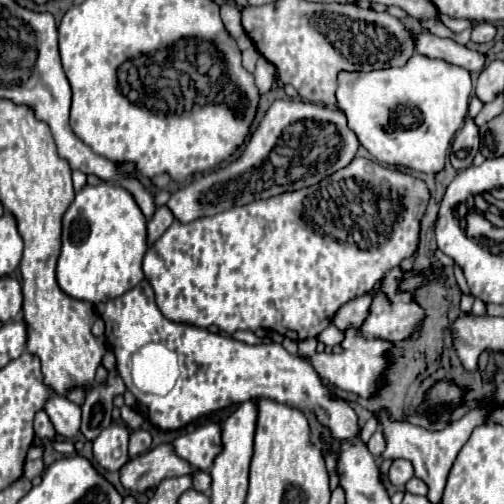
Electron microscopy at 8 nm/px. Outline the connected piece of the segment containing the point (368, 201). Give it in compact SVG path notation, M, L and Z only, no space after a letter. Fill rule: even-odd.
M355 158L349 166L341 168L339 172L335 172L327 180L321 180L315 186L295 190L295 192L283 192L283 194L277 194L277 196L271 196L271 198L265 198L265 200L249 202L245 206L233 206L233 208L229 208L225 212L219 212L215 216L197 218L197 220L193 220L189 224L183 224L183 222L175 220L165 230L165 234L145 252L143 274L149 280L149 284L153 286L155 302L157 302L159 310L163 312L165 318L169 318L173 322L191 324L191 326L199 326L199 328L207 328L207 326L215 324L227 334L233 334L235 330L251 330L251 332L255 332L257 328L265 328L265 330L279 332L281 336L287 336L291 340L315 338L315 336L319 336L319 332L323 328L327 328L327 324L331 324L335 312L345 302L353 300L355 296L367 294L385 272L399 266L401 260L409 258L415 252L415 248L419 244L419 230L421 230L419 222L421 222L423 212L425 212L427 200L429 200L429 190L415 176L399 172L399 170L383 168L377 162L371 162L367 158Z

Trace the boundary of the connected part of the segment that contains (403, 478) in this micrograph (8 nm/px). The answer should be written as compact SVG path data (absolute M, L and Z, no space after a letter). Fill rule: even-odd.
M399 458L399 460L393 460L393 462L391 462L391 468L389 468L389 480L391 480L393 486L403 488L405 482L411 480L411 478L413 478L413 466L411 466L409 460Z

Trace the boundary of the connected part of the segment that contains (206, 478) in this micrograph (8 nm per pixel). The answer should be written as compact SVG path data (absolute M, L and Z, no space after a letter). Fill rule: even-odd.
M195 472L193 476L193 488L199 492L209 492L211 488L211 476L209 472Z

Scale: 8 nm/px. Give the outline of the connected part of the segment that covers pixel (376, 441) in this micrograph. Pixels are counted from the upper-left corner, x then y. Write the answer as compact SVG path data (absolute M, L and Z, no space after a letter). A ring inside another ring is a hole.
M377 430L367 442L367 446L371 454L376 457L381 456L386 448L386 441L381 430Z

